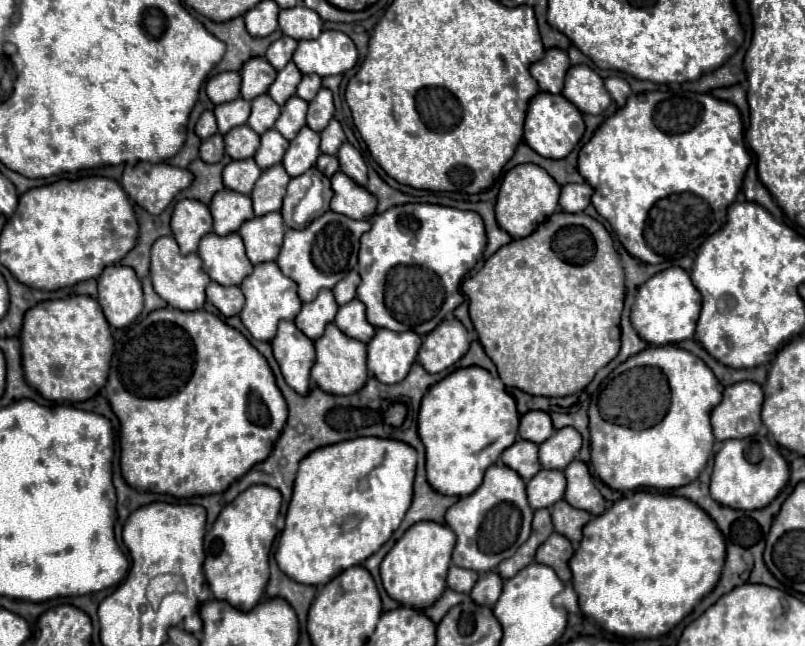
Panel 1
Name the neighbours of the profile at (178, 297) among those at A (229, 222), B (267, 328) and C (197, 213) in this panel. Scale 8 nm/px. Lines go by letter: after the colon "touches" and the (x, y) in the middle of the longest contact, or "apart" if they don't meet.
A: apart
B: apart
C: touches (179, 247)

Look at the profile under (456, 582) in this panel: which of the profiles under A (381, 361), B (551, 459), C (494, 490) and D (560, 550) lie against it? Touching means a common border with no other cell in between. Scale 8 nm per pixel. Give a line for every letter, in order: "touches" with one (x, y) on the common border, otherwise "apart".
A: apart
B: apart
C: touches (467, 568)
D: apart

